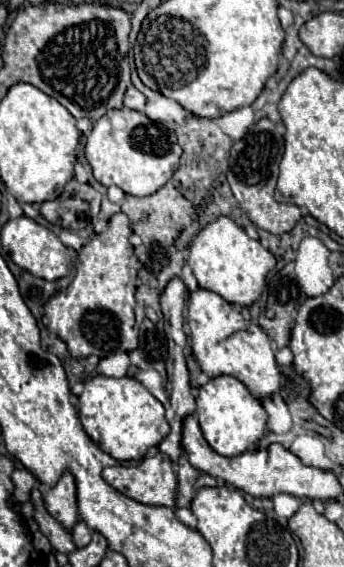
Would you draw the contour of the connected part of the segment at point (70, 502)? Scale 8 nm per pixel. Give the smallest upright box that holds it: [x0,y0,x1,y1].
[43,472,77,530]

